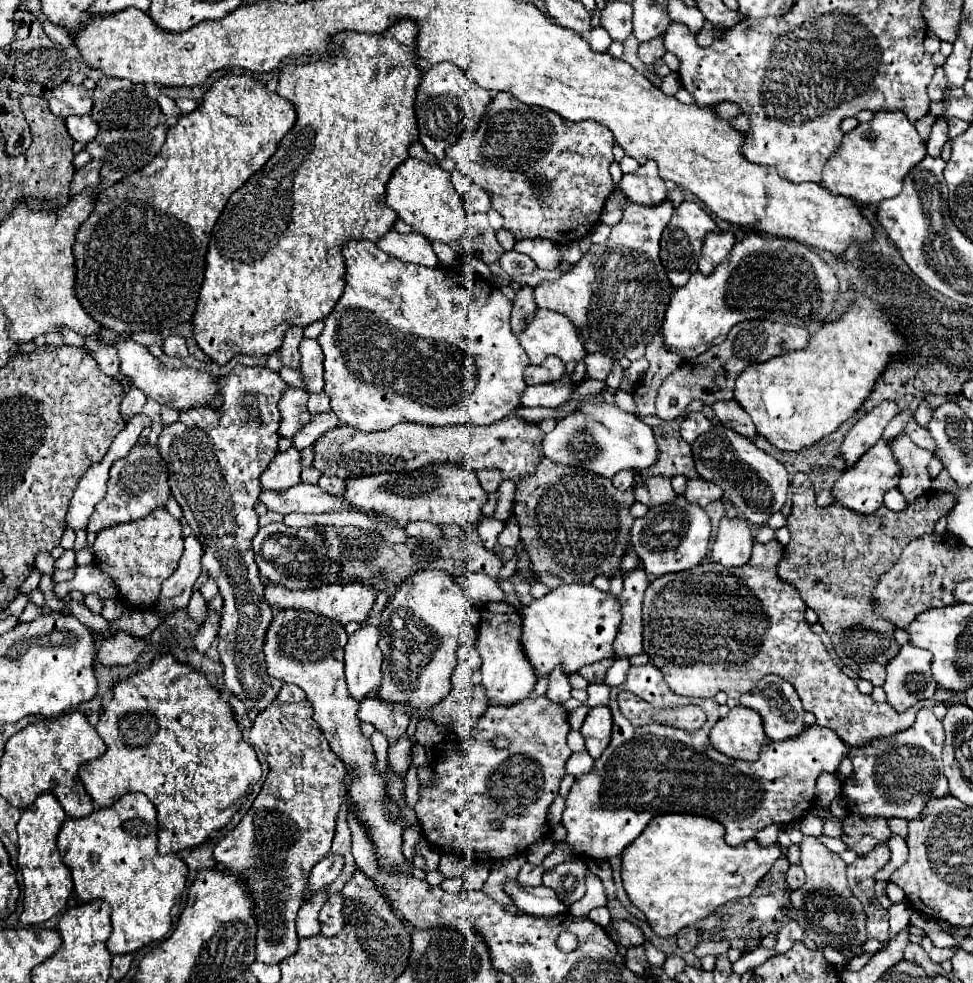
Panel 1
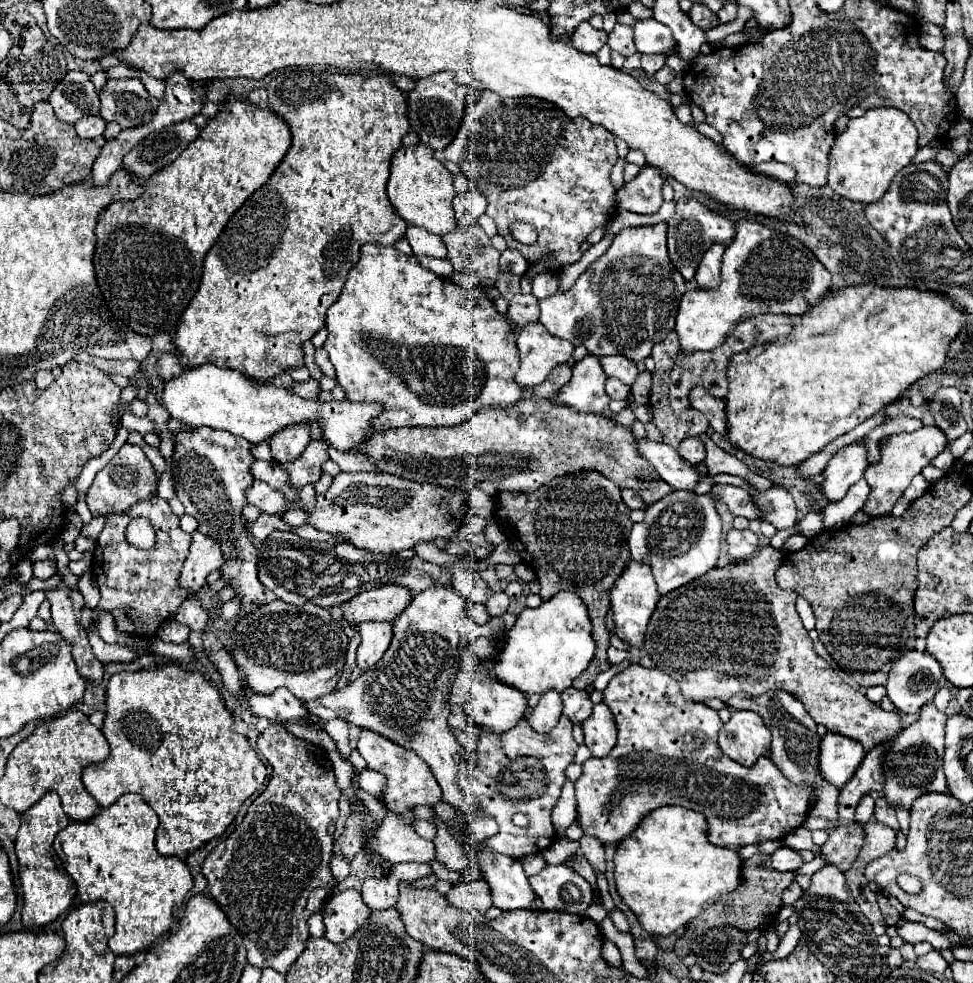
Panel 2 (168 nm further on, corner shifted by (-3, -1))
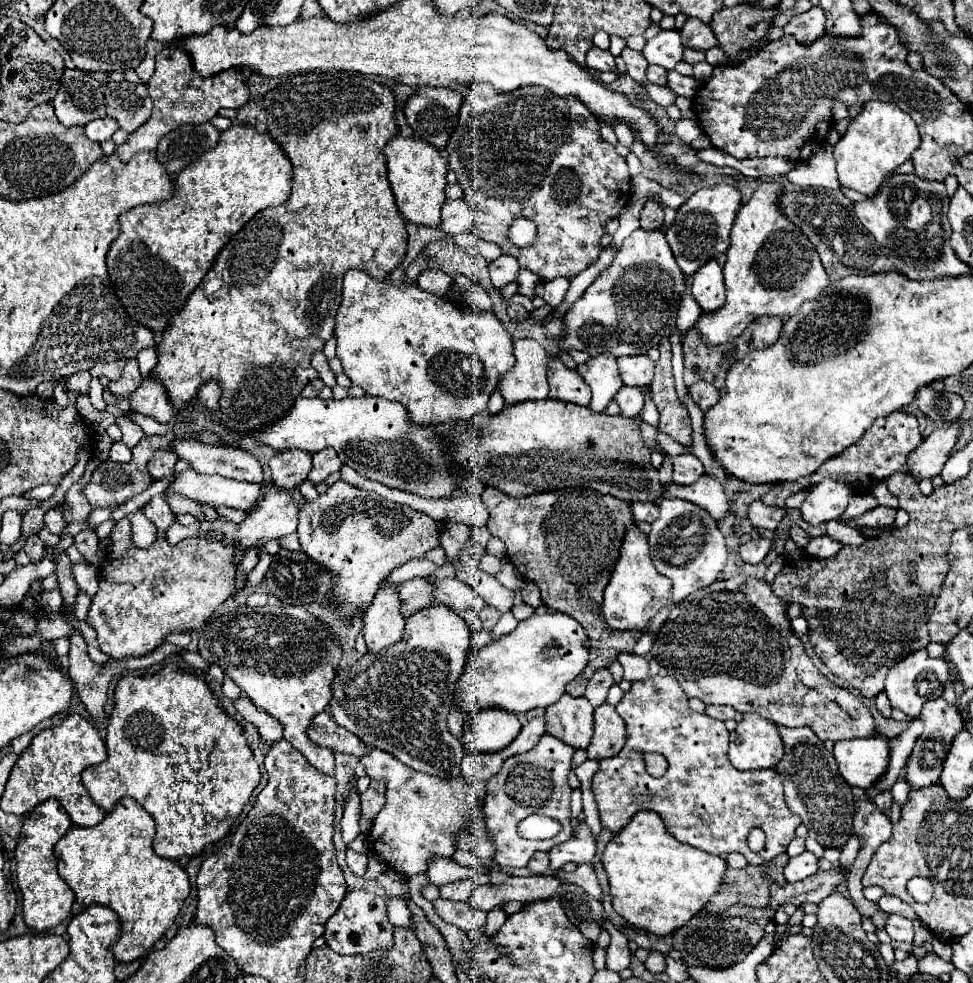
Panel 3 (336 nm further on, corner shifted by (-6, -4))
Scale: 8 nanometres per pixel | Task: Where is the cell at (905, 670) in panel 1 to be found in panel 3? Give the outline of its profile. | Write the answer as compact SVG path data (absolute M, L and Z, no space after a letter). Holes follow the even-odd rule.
M926 649L922 651L914 651L910 653L906 659L902 659L900 663L896 663L888 675L886 675L886 681L884 681L884 691L892 703L894 709L900 709L904 711L908 717L912 719L918 719L920 717L920 709L926 701L934 699L934 697L940 697L942 691L944 691L944 685L948 681L948 663L944 657L940 659L934 659L928 655Z

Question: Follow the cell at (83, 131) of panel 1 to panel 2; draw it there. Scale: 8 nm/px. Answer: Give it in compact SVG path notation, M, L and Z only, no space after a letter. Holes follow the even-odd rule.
M85 116L79 122L75 122L75 130L79 138L97 138L105 132L105 122L101 116Z

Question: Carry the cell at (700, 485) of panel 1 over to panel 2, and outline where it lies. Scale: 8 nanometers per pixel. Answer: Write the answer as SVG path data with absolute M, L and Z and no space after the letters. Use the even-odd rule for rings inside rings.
M713 484L713 488L709 490L713 500L721 500L729 506L729 510L735 516L745 516L745 518L759 518L759 510L751 504L747 490L737 488L737 486L729 486L729 484Z

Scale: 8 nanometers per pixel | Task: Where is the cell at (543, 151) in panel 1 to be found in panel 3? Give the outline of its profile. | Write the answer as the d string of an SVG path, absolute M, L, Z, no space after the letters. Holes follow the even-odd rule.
M472 83L468 95L464 95L464 99L462 99L460 119L458 119L458 125L456 125L450 141L448 141L448 165L458 177L458 183L464 191L466 203L474 209L474 229L478 231L478 239L496 243L502 249L502 255L510 255L510 257L518 259L520 269L528 269L528 271L536 273L542 281L552 281L556 277L574 279L580 271L590 267L600 255L600 249L602 249L600 247L600 237L604 235L604 225L610 219L618 217L620 211L630 201L630 173L628 173L626 161L624 161L624 157L620 157L616 153L614 145L606 143L602 139L600 123L596 121L596 117L590 115L586 105L582 105L582 101L578 101L576 97L558 97L558 95L550 93L548 89L542 89L540 85L524 85L522 89L514 89L514 93L498 93L490 83ZM518 217L530 219L536 225L536 239L528 247L516 247L508 239L508 229L510 229L512 221L518 219Z

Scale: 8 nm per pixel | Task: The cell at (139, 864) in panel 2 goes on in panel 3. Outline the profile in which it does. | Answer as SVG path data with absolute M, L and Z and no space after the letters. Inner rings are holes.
M122 797L116 807L94 827L72 827L56 843L58 873L74 891L82 907L106 905L118 913L122 937L112 951L116 961L130 963L144 957L164 931L174 923L184 899L190 895L186 869L178 861L156 857L152 851L156 827L154 819L130 797Z

